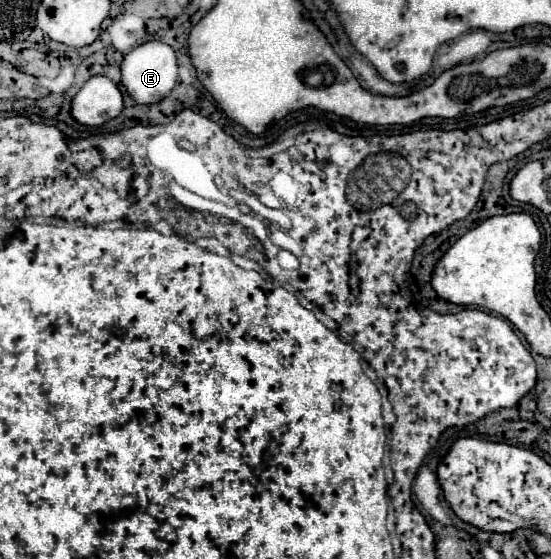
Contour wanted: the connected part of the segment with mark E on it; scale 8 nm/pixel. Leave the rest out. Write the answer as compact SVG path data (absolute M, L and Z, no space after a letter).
M148 41L126 53L122 61L122 85L128 95L140 105L152 105L164 99L178 79L178 63L174 49L162 41Z

